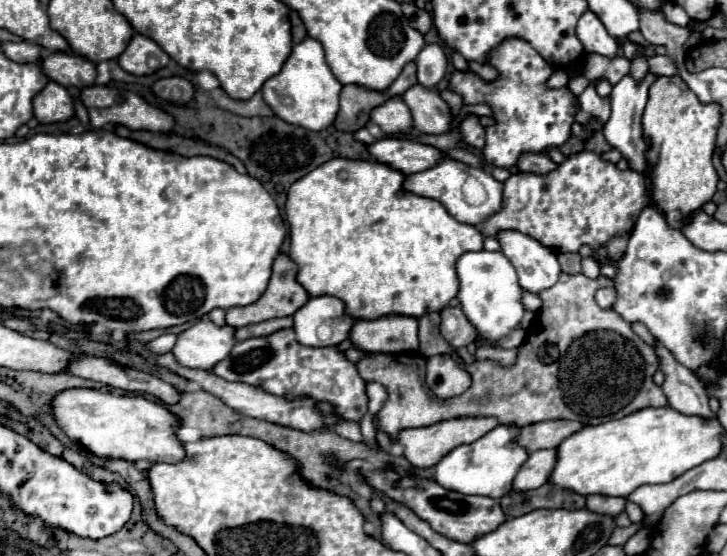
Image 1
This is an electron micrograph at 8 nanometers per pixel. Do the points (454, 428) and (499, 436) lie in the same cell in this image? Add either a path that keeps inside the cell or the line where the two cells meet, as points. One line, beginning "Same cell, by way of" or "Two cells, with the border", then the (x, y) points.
Two cells, with the border (434, 469), (435, 464), (447, 452), (460, 445), (474, 443), (474, 441), (484, 437), (488, 431), (492, 431), (499, 424)

